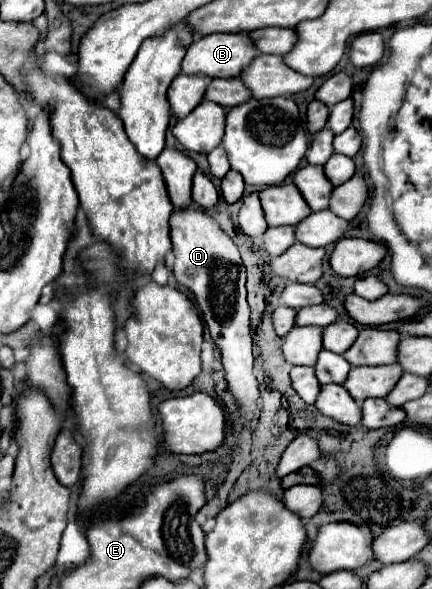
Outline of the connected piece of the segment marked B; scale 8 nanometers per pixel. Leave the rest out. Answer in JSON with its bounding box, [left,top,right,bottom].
[183,31,259,77]

